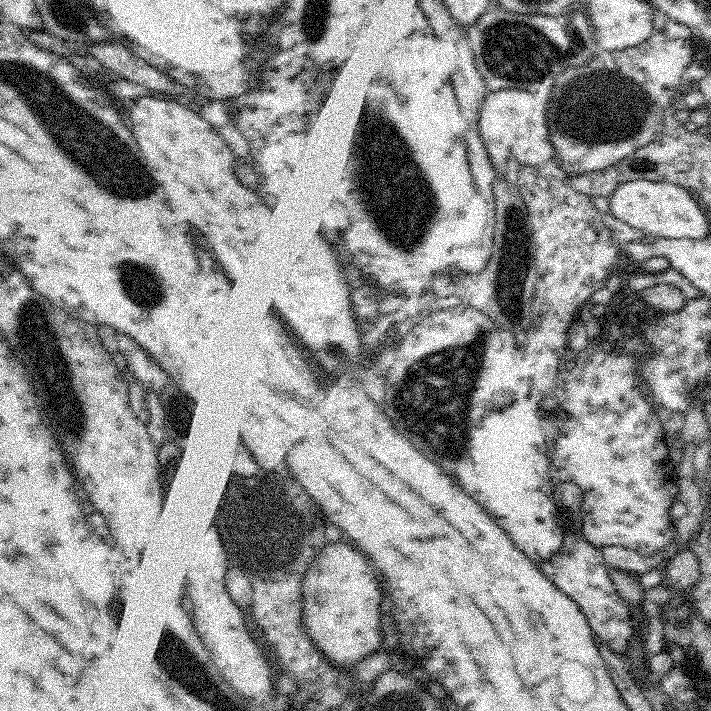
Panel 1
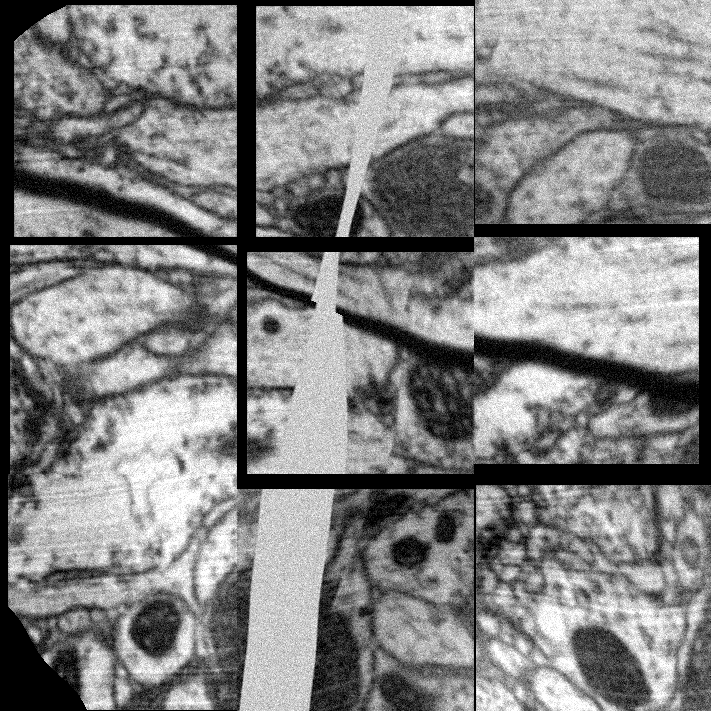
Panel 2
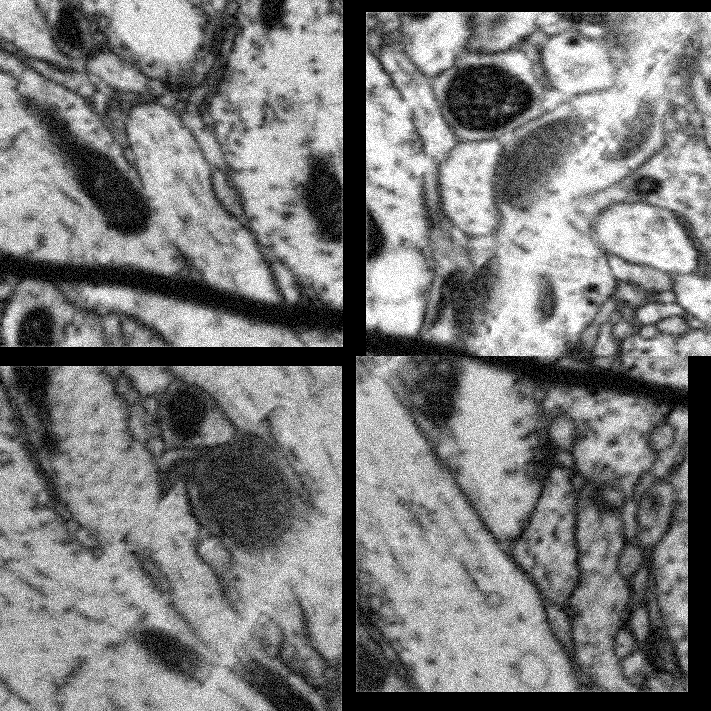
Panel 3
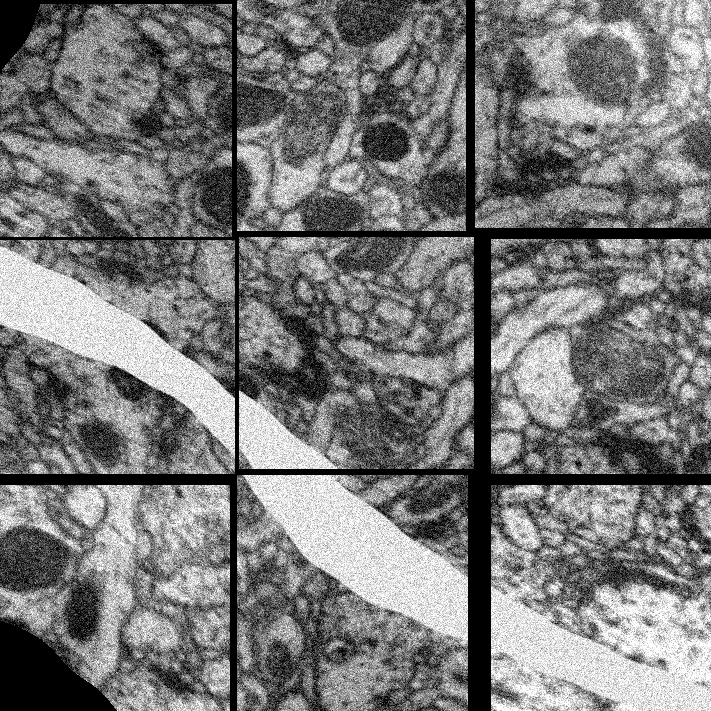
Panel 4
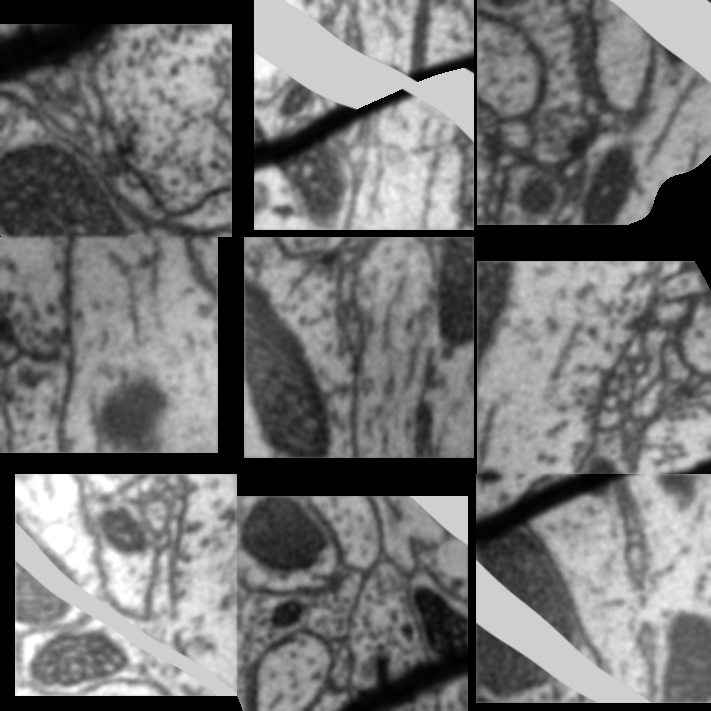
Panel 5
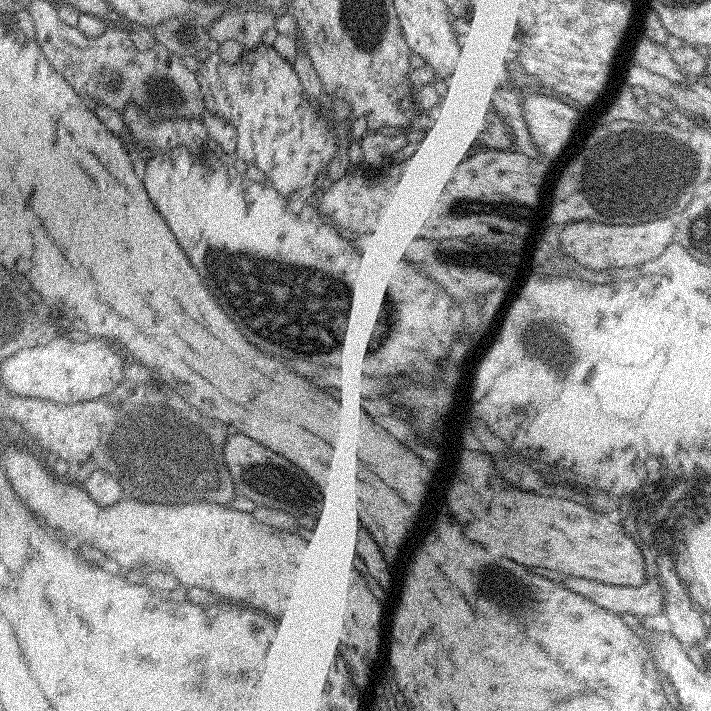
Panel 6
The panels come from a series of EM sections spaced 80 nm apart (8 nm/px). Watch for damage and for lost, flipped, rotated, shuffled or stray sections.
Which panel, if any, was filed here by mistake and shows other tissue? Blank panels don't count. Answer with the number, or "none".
4

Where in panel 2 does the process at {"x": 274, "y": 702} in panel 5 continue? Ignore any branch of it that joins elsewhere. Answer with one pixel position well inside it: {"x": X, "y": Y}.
{"x": 417, "y": 631}

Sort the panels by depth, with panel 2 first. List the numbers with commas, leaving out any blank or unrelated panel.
2, 6, 3, 1, 5

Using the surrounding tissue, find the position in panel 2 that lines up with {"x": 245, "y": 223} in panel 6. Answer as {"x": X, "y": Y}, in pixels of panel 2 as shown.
{"x": 520, "y": 398}

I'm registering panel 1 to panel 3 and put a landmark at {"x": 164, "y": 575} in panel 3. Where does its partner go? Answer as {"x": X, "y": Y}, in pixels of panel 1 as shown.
{"x": 191, "y": 596}

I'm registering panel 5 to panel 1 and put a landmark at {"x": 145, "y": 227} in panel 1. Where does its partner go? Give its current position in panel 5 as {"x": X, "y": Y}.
{"x": 461, "y": 383}

